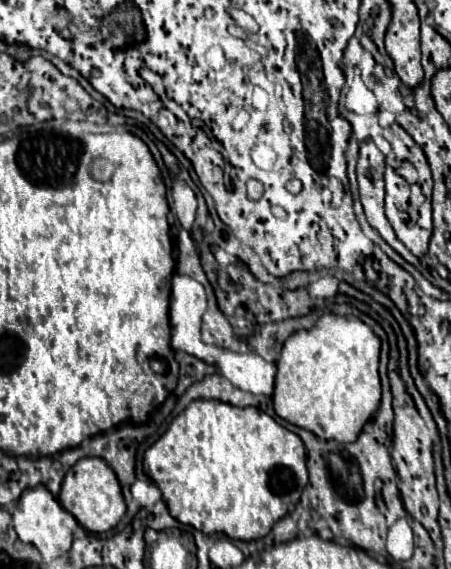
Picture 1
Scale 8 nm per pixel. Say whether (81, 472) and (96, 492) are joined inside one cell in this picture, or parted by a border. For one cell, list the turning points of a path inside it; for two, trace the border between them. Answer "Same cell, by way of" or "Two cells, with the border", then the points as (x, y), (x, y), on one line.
Same cell, by way of (90, 482)

